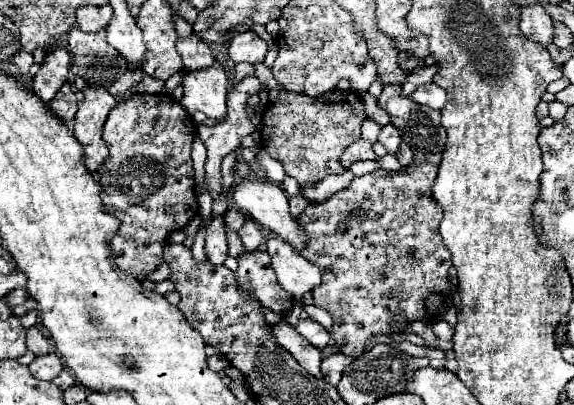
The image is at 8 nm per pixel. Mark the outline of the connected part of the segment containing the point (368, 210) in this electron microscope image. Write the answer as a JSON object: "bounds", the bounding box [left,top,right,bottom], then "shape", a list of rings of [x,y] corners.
{"bounds":[297,85,453,357],"shape":[[[385,85],[383,93],[377,99],[377,105],[385,109],[391,117],[391,123],[403,135],[403,141],[417,141],[419,153],[413,153],[413,163],[401,171],[375,171],[365,177],[351,181],[347,189],[337,191],[331,199],[323,203],[309,203],[309,207],[299,215],[297,223],[307,235],[307,243],[301,251],[311,263],[319,265],[323,281],[313,289],[313,305],[331,313],[333,329],[331,337],[335,347],[351,357],[363,353],[363,345],[375,335],[393,335],[393,323],[413,323],[441,317],[445,313],[445,303],[453,297],[453,285],[449,279],[451,253],[447,253],[441,235],[441,207],[433,197],[433,183],[437,177],[441,153],[445,151],[445,129],[441,125],[441,113],[417,105],[403,97],[399,85]]]}

